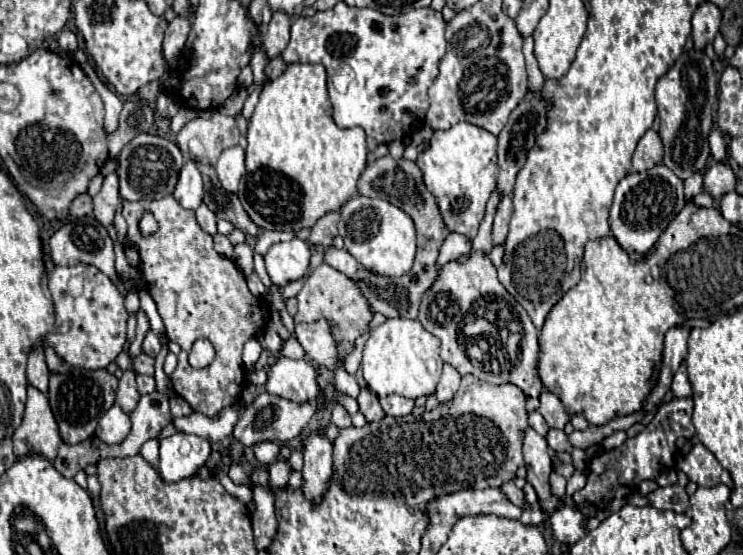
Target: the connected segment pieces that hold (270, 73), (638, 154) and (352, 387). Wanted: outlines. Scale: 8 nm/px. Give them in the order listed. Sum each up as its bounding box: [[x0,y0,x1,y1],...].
[[266,58,286,80],[631,130,662,172],[334,368,360,398]]

